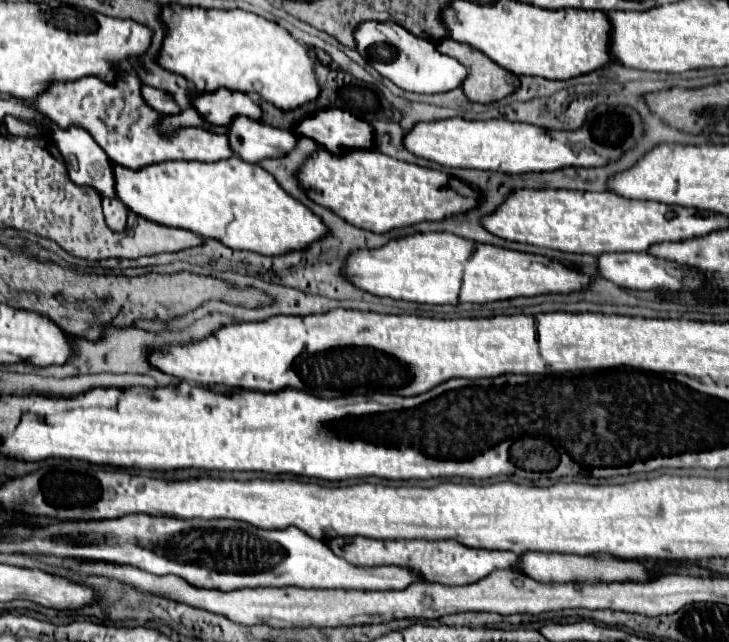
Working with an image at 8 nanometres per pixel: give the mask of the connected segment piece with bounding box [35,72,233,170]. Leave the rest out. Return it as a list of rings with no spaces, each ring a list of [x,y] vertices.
[[[121,72],[115,84],[105,84],[93,76],[85,76],[75,82],[51,84],[51,88],[43,92],[35,100],[35,104],[39,112],[43,112],[51,120],[57,120],[57,124],[63,128],[75,124],[89,130],[111,162],[131,170],[139,170],[147,164],[165,160],[219,162],[233,156],[229,138],[205,128],[183,128],[177,130],[173,136],[163,136],[155,128],[155,124],[161,120],[161,114],[145,104],[141,96],[141,80],[129,72]]]

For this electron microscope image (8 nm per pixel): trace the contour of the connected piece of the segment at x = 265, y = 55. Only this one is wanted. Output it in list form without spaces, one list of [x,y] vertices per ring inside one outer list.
[[[175,8],[171,24],[167,24],[167,38],[161,48],[159,64],[169,72],[185,76],[193,84],[195,92],[215,92],[219,88],[247,94],[257,92],[263,96],[263,100],[283,110],[295,110],[307,102],[315,102],[321,92],[315,78],[317,58],[311,56],[311,50],[299,44],[283,26],[245,10]]]

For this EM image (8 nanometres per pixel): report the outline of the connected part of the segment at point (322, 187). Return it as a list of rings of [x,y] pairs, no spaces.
[[[319,150],[305,162],[299,180],[317,204],[333,208],[343,220],[375,234],[419,222],[445,220],[479,206],[479,198],[459,194],[447,174],[395,160],[377,150],[355,150],[347,156],[333,156],[327,150]]]

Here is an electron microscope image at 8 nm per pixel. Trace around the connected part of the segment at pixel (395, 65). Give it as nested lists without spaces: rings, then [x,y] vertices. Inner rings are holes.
[[[379,22],[361,24],[359,32],[355,32],[355,40],[357,40],[359,54],[377,72],[407,92],[417,92],[417,94],[449,92],[459,88],[467,78],[467,68],[461,62],[457,62],[447,54],[441,54],[433,42],[407,32],[399,24],[391,24],[391,26],[379,24]],[[399,30],[401,30],[401,36],[399,36]]]

